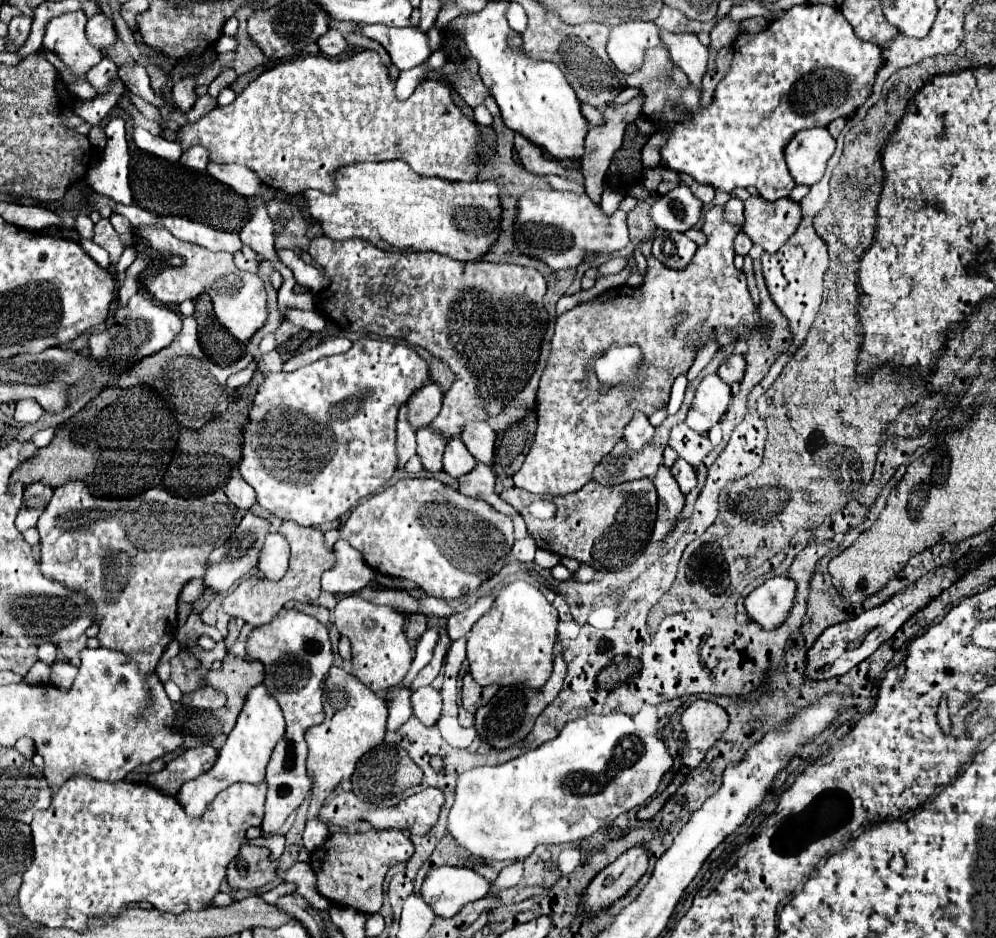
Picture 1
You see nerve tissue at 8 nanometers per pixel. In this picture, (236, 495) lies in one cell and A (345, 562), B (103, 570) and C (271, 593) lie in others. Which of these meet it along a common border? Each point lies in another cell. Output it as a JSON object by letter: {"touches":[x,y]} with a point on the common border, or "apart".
{"A":"apart","B":{"touches":[232,502]},"C":"apart"}

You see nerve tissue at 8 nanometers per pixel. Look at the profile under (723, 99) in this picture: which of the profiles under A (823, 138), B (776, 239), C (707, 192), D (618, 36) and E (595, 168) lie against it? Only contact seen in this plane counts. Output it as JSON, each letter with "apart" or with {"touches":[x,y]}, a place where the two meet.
{"A":{"touches":[787,145]},"B":{"touches":[772,201]},"C":{"touches":[698,181]},"D":{"touches":[644,59]},"E":{"touches":[642,104]}}

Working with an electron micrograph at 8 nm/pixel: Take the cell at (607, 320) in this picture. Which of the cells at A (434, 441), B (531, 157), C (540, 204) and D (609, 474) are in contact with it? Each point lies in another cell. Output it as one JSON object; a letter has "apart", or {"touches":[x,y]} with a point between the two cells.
{"A":"apart","B":"apart","C":"apart","D":{"touches":[602,458]}}

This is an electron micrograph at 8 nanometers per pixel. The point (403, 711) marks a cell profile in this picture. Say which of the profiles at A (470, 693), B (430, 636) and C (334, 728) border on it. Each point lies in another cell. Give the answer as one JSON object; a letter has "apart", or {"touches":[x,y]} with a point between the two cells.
{"A":"apart","B":{"touches":[400,688]},"C":{"touches":[387,715]}}

